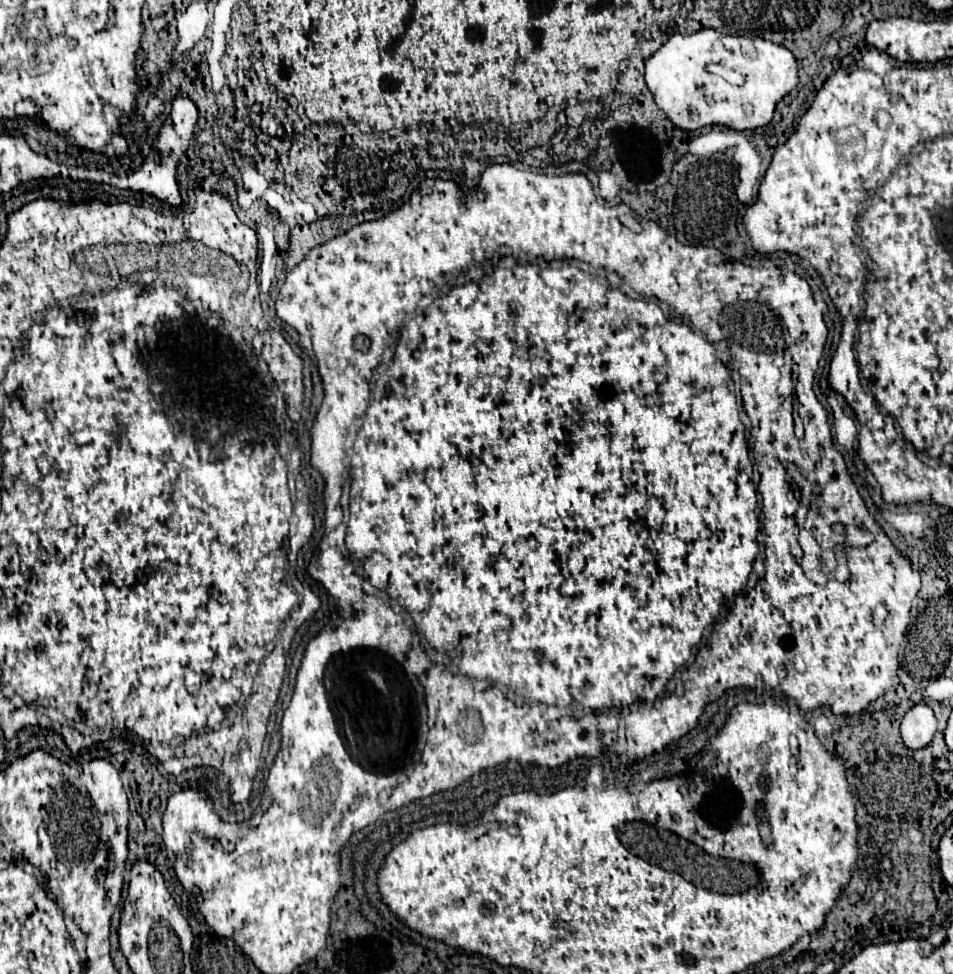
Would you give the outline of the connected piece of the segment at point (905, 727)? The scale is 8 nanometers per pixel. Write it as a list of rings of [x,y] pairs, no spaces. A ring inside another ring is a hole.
[[[926,703],[914,705],[906,713],[900,731],[902,731],[902,741],[906,747],[910,749],[926,747],[934,739],[934,733],[936,733],[934,711]]]

